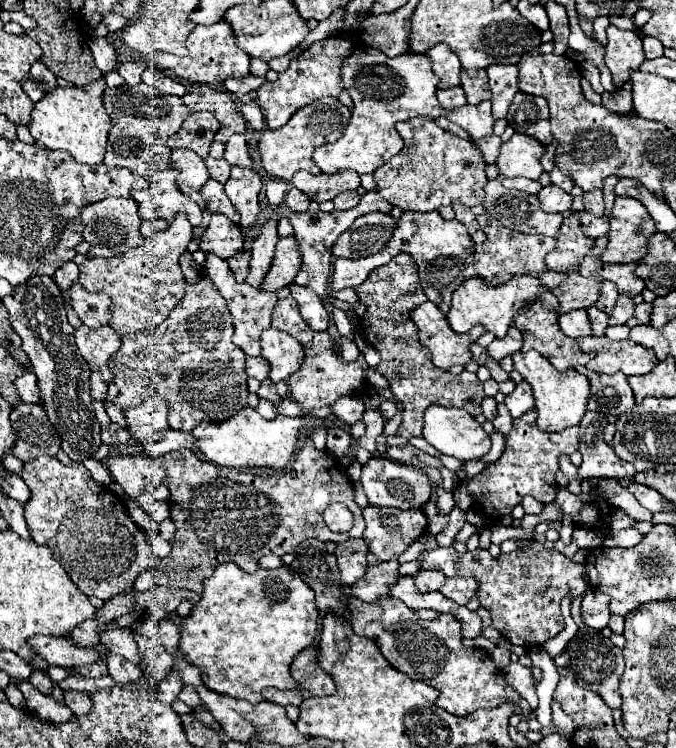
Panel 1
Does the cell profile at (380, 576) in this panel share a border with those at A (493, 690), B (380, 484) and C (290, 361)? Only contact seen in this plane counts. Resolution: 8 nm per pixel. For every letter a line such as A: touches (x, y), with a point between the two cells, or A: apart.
A: touches (367, 601)
B: apart
C: apart

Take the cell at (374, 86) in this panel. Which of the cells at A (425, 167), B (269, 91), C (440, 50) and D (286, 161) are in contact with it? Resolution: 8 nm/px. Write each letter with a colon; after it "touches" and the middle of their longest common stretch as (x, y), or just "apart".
A: touches (401, 138)
B: touches (340, 67)
C: touches (433, 70)
D: touches (329, 142)

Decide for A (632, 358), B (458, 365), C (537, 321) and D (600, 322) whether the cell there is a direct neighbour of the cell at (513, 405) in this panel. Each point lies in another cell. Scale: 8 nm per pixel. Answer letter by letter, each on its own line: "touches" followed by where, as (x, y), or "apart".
A: apart
B: apart
C: apart
D: apart

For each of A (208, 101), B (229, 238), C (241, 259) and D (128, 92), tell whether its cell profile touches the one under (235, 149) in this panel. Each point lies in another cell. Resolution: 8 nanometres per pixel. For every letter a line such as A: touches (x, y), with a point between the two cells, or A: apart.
A: touches (233, 134)
B: apart
C: apart
D: apart

